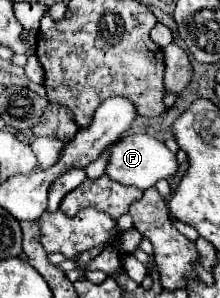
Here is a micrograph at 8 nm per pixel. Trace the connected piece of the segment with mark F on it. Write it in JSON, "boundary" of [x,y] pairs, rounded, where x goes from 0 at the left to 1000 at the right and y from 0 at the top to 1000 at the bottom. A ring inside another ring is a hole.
{"boundary":[[[573,453],[509,487],[509,527],[482,581],[555,621],[600,621],[636,641],[664,641],[673,628],[700,628],[727,601],[791,594],[809,581],[809,540],[800,520],[718,466],[691,466],[673,453]]]}

